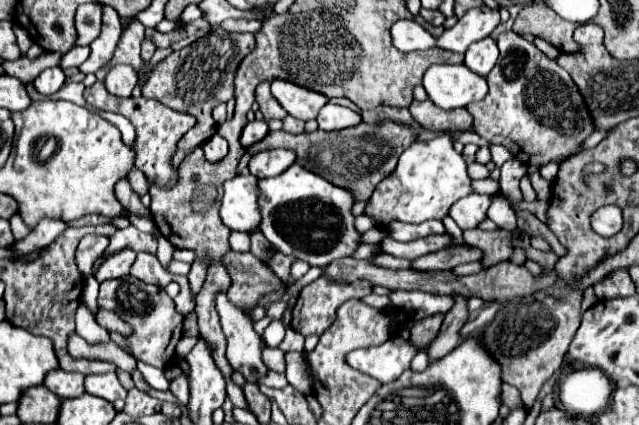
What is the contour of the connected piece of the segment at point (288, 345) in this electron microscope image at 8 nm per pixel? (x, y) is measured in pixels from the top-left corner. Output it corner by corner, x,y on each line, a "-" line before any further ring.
287,329
287,335
285,335
283,343
279,345
279,349
285,353
287,351
303,351
303,343
305,343
305,339
299,337
299,333
295,333
293,329

